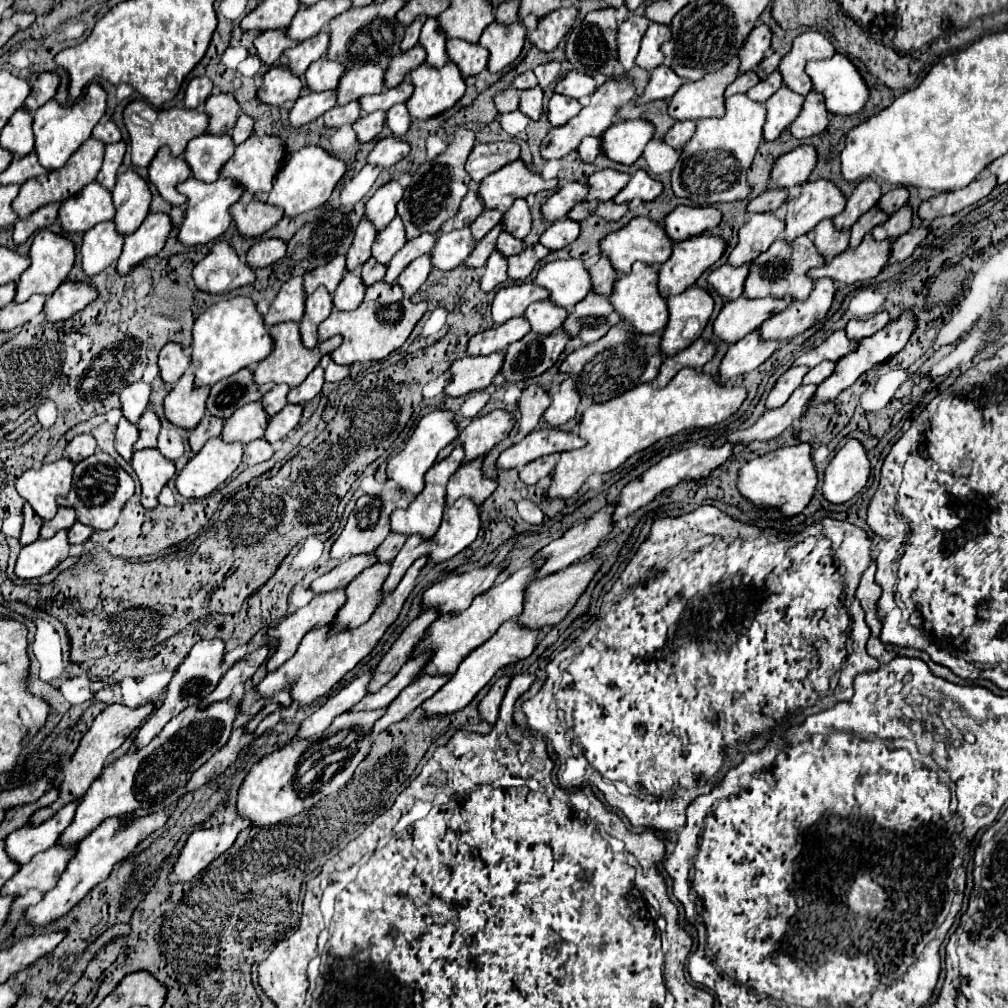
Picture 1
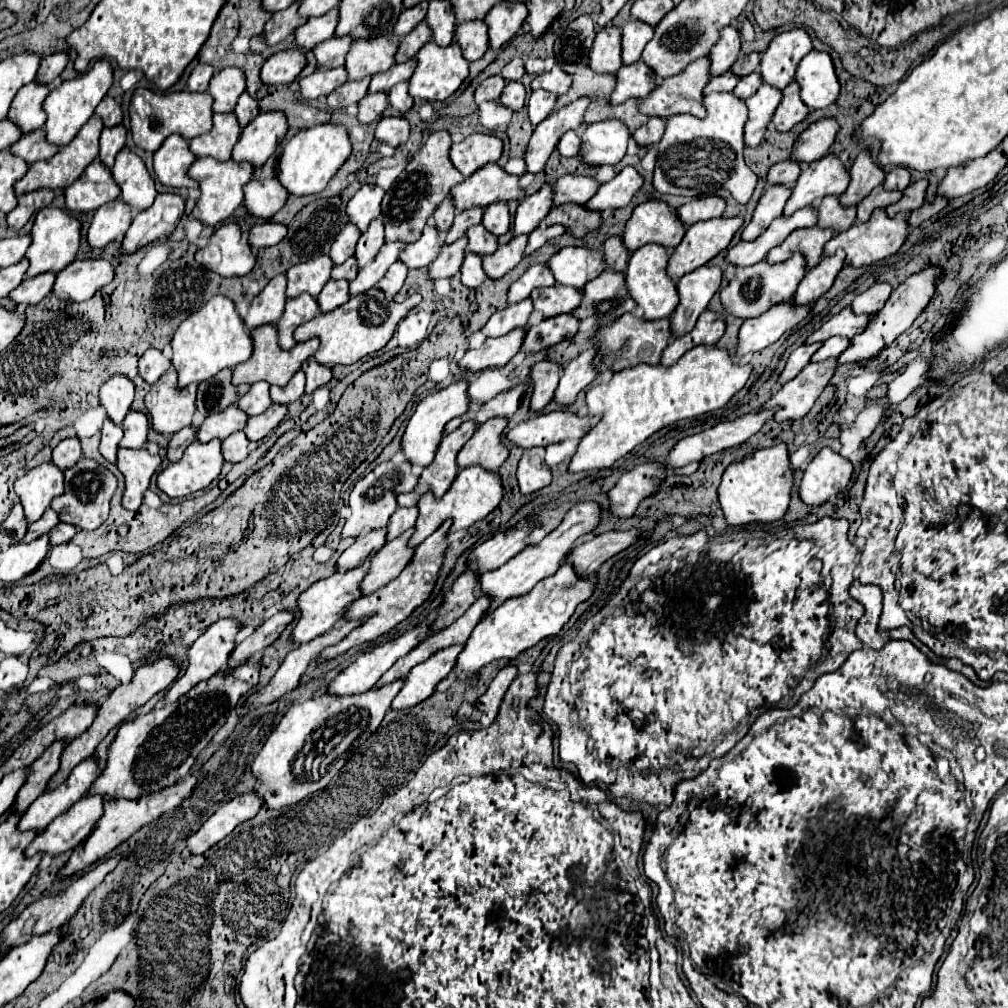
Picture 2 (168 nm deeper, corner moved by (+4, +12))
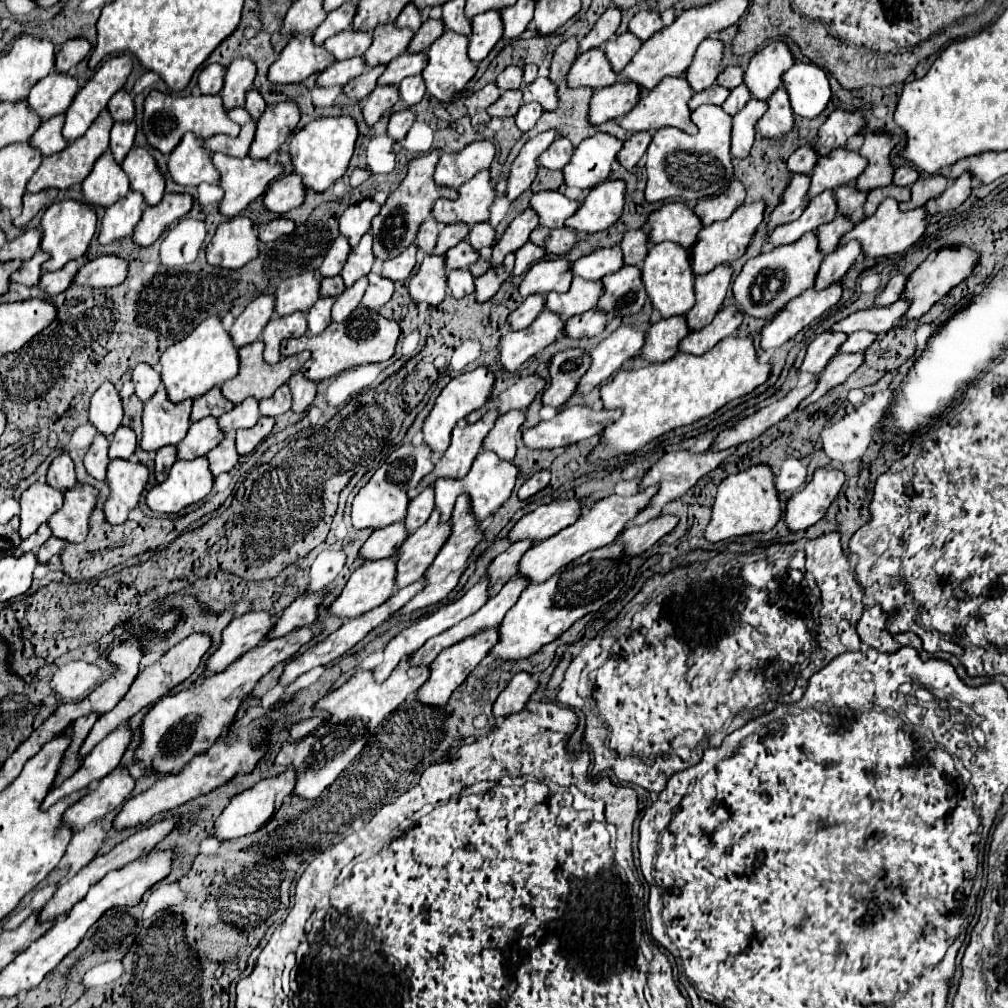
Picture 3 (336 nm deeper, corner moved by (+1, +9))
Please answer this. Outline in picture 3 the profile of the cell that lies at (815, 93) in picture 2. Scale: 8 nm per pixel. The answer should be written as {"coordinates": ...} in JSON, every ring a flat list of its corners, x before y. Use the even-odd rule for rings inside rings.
{"coordinates":[[795,63,783,73,781,81,787,89,791,109,799,117,817,117,831,99,827,73,813,63]]}

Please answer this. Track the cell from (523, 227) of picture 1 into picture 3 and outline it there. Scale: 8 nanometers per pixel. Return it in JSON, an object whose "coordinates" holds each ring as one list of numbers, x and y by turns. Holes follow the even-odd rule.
{"coordinates":[[477,223,469,229,467,239,475,251,479,251,483,247,491,247,495,241,495,229,489,223]]}

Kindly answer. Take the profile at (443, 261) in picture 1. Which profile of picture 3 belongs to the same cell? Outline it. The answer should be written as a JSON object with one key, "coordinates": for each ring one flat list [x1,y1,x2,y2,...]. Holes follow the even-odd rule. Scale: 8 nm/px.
{"coordinates":[[411,245,407,247,401,255,397,255,395,259,387,259,383,261,383,269,381,269,381,277,389,279,389,281,403,281,409,279,413,267,415,267,415,255,417,255,417,247]]}

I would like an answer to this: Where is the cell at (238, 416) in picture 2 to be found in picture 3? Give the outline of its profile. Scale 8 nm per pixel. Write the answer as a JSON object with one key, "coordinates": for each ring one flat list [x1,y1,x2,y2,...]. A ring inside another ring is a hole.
{"coordinates":[[201,419,191,423,185,439,177,443,177,459,197,459,217,447,225,435,217,427,217,419]]}

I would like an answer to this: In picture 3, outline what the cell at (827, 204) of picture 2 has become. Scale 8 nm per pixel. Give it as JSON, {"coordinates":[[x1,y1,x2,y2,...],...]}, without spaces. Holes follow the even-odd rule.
{"coordinates":[[843,185,835,191,839,213,857,217,863,211,863,203,867,197,867,191,859,191,855,185]]}

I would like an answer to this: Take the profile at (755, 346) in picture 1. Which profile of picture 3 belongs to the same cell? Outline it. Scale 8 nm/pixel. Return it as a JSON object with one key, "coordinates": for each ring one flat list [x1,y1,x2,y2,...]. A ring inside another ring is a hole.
{"coordinates":[[841,281,829,285,827,289,807,289,799,299,793,299,783,307,777,317,765,325,761,335,763,349,781,347,785,341,793,339,805,325,821,317,829,307,841,299]]}

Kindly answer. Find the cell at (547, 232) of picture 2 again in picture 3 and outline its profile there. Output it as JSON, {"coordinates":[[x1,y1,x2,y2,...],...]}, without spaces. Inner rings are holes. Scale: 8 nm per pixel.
{"coordinates":[[525,243,519,251,515,251,515,269,513,275,523,275,537,259,541,259,545,255,545,251,533,243]]}

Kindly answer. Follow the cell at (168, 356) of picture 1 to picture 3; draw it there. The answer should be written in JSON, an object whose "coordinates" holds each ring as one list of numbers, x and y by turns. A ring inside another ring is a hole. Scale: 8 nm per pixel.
{"coordinates":[[139,363,133,371,133,385,135,385,135,395,145,403,153,397,153,393,157,391,157,387,161,385,159,381,159,373,149,367,147,363]]}

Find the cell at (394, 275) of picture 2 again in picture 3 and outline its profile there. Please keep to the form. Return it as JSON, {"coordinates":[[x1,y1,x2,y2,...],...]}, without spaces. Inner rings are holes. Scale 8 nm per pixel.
{"coordinates":[[371,271,367,275,367,279,369,279,369,287,367,287,367,291,365,291,365,295,363,295,359,305,365,307,365,309,377,311,381,305,385,305,391,299,395,285,389,279,383,279,377,271]]}

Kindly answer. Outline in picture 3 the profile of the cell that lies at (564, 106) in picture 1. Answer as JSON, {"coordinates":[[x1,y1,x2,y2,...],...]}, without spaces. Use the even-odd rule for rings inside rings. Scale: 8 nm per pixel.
{"coordinates":[[523,103,521,109,519,109,519,113,515,115,517,129,523,131,523,133,529,131,537,123,537,119,539,119,541,113,543,113,543,109,539,107,539,103]]}

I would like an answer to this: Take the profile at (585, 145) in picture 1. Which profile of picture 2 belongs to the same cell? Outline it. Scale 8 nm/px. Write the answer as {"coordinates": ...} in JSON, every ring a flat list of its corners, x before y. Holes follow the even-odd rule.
{"coordinates":[[568,130,562,138,560,138,560,142,558,142,558,152,560,154,564,154,564,156,576,156,578,152,580,152,580,146,582,146,582,138,578,136,578,132,574,132,574,130]]}

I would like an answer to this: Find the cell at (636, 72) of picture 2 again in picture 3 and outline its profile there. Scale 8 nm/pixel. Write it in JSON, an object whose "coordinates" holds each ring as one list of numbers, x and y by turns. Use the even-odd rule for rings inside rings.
{"coordinates":[[621,83,593,91,587,121,591,125,601,125,611,119,621,119,627,111,631,111,631,107,635,107,637,97,639,87,621,87]]}

